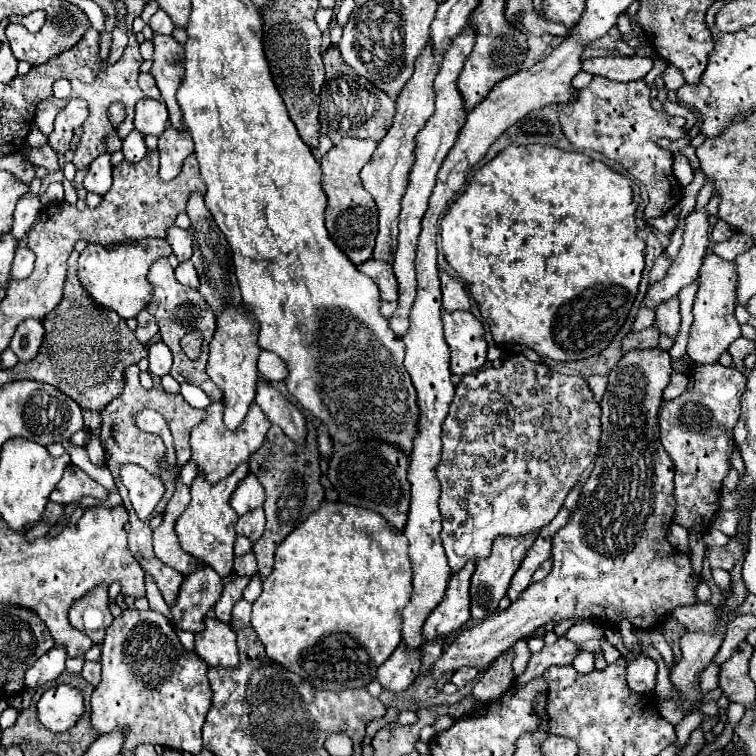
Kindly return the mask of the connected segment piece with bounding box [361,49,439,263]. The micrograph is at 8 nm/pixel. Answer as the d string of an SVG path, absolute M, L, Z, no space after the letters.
M431 49L423 51L419 55L419 61L415 61L415 73L407 81L407 85L401 89L397 97L397 113L391 129L383 137L383 141L377 145L371 161L361 169L361 183L371 193L371 197L377 203L379 209L379 235L377 245L373 251L375 259L383 259L387 263L393 263L395 249L397 249L397 223L401 213L401 201L407 191L407 181L411 167L415 163L415 137L425 127L425 123L431 119L431 113L435 113L435 93L433 93L433 79L439 71L439 63L435 61L435 55Z

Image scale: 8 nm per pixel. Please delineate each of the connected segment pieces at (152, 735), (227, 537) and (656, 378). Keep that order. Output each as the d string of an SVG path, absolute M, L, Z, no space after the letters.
M127 607L107 629L107 635L101 643L101 683L91 695L91 727L97 735L107 735L115 729L123 731L123 751L133 751L139 743L161 745L163 749L189 751L197 755L201 751L201 727L213 705L213 691L207 681L207 665L189 653L177 639L177 633L171 621L153 611Z
M239 465L239 469L235 469L229 477L225 477L223 481L219 481L215 485L203 481L203 477L197 475L191 485L191 503L181 513L181 517L177 519L177 525L175 525L181 549L185 553L193 555L195 559L199 559L203 565L213 567L221 579L227 579L233 575L233 557L235 557L233 541L237 535L235 523L239 519L237 513L229 507L229 497L247 473L249 473L249 465Z
M633 349L621 357L621 361L609 373L609 385L601 401L601 451L595 459L595 467L583 485L577 507L571 511L567 525L557 533L553 541L553 569L539 581L531 583L509 609L487 617L471 629L463 629L451 645L443 649L443 655L433 663L431 677L439 681L443 675L451 675L461 667L483 669L511 649L517 639L533 635L541 625L549 621L563 621L569 617L591 617L607 627L617 625L621 619L629 619L639 629L661 625L671 609L679 605L695 605L699 577L693 573L691 561L685 553L671 547L667 533L675 513L673 493L673 461L659 441L659 407L663 403L663 389L669 385L671 357L659 349Z

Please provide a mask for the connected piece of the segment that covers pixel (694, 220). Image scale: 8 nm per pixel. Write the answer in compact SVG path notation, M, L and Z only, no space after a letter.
M695 209L689 215L683 239L685 243L679 255L673 259L673 265L669 267L667 275L661 281L649 285L647 295L643 299L645 307L657 309L661 303L677 297L683 287L697 281L697 273L703 265L703 257L707 253L709 243L709 219L705 211Z

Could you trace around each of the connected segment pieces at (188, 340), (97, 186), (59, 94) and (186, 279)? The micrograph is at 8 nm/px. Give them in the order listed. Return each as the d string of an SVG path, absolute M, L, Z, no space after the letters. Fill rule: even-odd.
M191 331L181 339L181 349L189 359L197 359L201 355L201 343L203 343L203 335L199 335L199 331Z
M103 153L103 155L99 155L89 165L89 171L87 171L85 179L83 179L83 187L89 193L105 195L111 189L111 171L113 171L113 165L111 165L109 159L111 159L111 155L109 153Z
M59 79L53 83L53 97L57 99L67 99L71 93L71 85L67 79Z
M183 261L179 263L179 267L175 269L175 277L181 285L187 285L191 289L197 289L199 287L199 279L197 279L197 273L195 273L195 267L191 261Z

